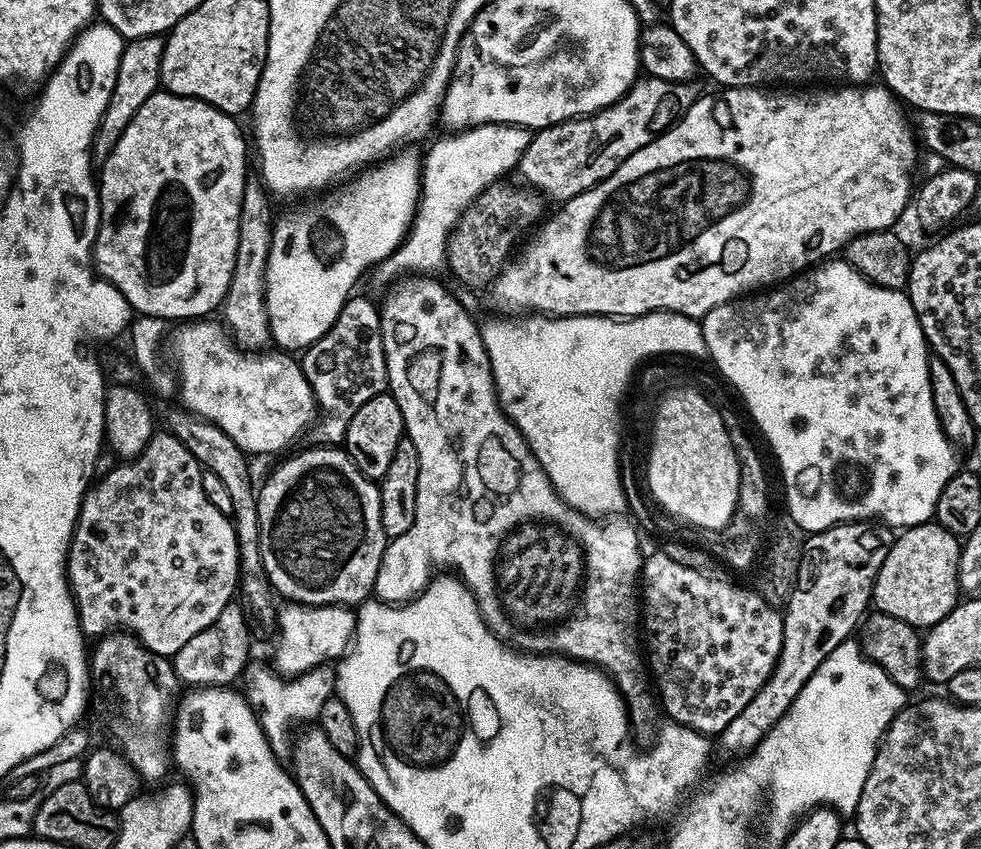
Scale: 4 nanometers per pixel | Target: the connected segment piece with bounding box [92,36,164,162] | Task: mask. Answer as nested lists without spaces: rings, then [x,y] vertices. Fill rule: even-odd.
[[[147,36],[144,40],[130,40],[125,43],[122,62],[118,68],[116,90],[108,103],[108,109],[100,120],[100,128],[96,132],[96,140],[92,143],[92,151],[97,161],[104,161],[114,150],[118,138],[130,126],[130,118],[142,110],[142,104],[153,96],[161,87],[160,59],[164,54],[164,40],[158,36]]]

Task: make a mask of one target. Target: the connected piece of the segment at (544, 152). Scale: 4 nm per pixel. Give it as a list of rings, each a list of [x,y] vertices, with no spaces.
[[[641,75],[633,82],[631,90],[618,102],[614,102],[609,108],[604,108],[600,112],[594,112],[590,116],[578,116],[575,120],[564,120],[561,124],[551,124],[548,128],[539,129],[533,135],[530,146],[526,146],[526,154],[521,158],[518,165],[518,173],[527,187],[543,194],[549,201],[563,202],[585,192],[588,188],[593,188],[595,184],[601,184],[630,154],[642,150],[652,140],[655,140],[661,132],[672,127],[680,117],[694,106],[698,99],[696,92],[697,85],[689,82],[679,84],[678,82],[666,82],[662,78]]]

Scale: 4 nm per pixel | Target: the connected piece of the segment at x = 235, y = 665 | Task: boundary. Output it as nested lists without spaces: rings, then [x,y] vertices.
[[[225,614],[215,620],[202,634],[198,634],[189,644],[182,646],[175,656],[171,657],[172,669],[176,672],[177,681],[181,685],[198,688],[219,688],[231,685],[232,680],[240,676],[244,663],[248,660],[248,647],[252,640],[248,637],[248,624],[244,620],[231,620]]]

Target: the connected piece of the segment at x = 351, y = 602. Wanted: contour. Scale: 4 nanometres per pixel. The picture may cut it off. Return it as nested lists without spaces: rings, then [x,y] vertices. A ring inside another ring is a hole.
[[[315,446],[306,452],[300,452],[289,460],[284,460],[268,476],[264,485],[259,485],[256,505],[258,506],[258,522],[260,523],[260,553],[262,566],[268,575],[268,583],[285,601],[293,604],[339,604],[341,606],[359,606],[373,595],[380,563],[384,557],[384,550],[388,546],[389,537],[382,530],[382,514],[380,513],[380,490],[373,481],[360,473],[358,466],[340,446]],[[288,488],[300,488],[288,500]]]

